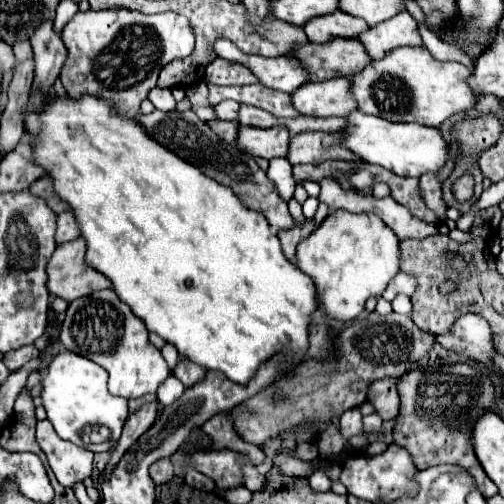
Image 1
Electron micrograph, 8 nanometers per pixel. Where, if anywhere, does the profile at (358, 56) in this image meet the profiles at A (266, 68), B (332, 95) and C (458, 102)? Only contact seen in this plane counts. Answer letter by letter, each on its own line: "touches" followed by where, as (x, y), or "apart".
A: touches (302, 64)
B: touches (330, 79)
C: touches (363, 69)

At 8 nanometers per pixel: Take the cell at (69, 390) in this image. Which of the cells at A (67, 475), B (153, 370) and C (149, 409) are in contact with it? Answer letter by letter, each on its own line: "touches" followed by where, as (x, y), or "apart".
A: touches (69, 440)
B: touches (102, 367)
C: touches (120, 434)

